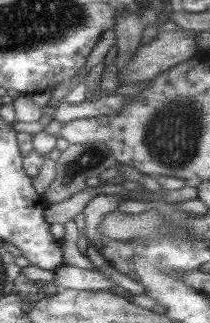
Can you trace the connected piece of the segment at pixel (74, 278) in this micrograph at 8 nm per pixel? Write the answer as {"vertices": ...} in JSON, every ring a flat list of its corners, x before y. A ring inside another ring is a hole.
{"vertices":[[64,264,50,271,55,274,53,284,57,288,96,292,106,291,114,285,110,279,93,268,83,269]]}

